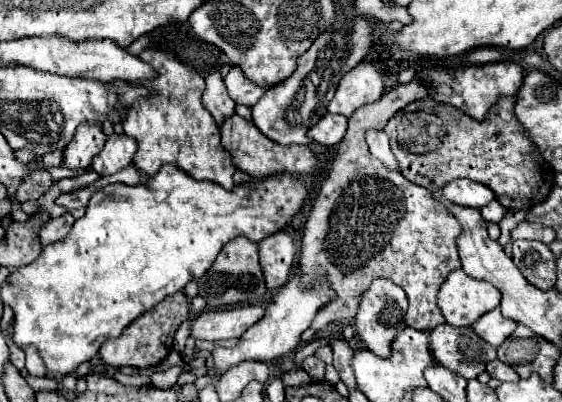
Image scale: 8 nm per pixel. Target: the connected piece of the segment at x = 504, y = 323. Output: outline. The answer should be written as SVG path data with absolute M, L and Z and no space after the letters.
M492 309L490 313L482 315L482 317L472 325L472 329L474 329L482 339L486 339L492 347L498 347L506 337L510 337L510 333L514 333L516 327L518 327L518 323L502 317L502 311L500 311L500 309Z

